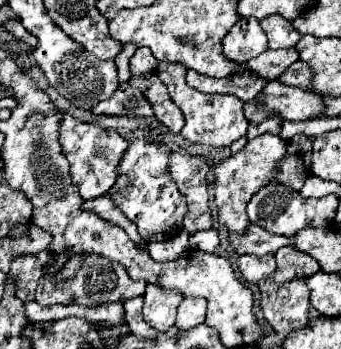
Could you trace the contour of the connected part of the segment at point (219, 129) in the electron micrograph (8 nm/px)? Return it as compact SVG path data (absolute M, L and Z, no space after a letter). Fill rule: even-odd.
M159 63L157 75L163 81L163 85L169 91L171 101L183 111L185 117L185 127L181 129L181 135L191 141L191 143L201 143L201 145L217 145L217 147L227 147L239 137L247 133L247 119L243 115L243 101L233 97L233 95L205 95L195 89L191 89L185 83L185 67L179 67L179 63Z

